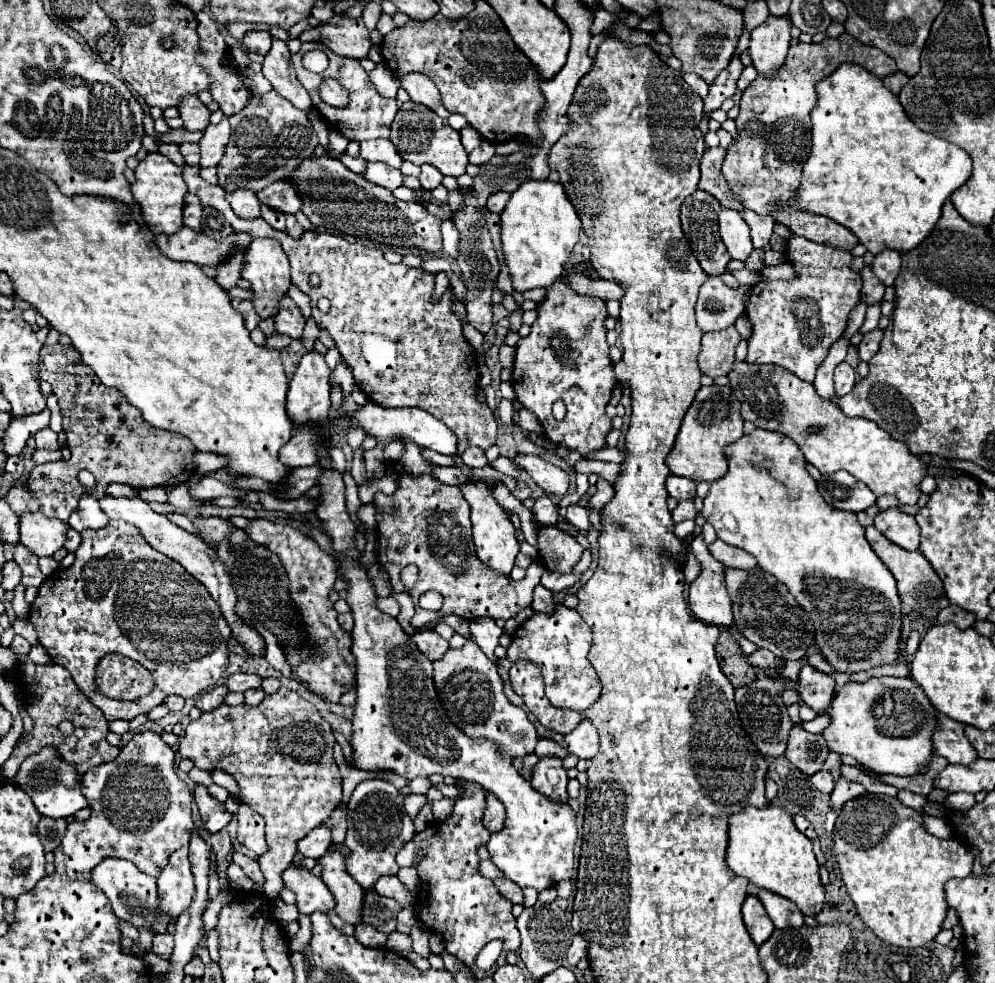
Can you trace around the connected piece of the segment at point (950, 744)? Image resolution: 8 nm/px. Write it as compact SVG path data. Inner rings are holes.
M937 714L941 718L941 734L933 738L937 746L937 754L947 758L949 764L961 764L961 766L971 766L977 760L977 752L967 740L963 732L963 724L957 720L951 720L943 714Z

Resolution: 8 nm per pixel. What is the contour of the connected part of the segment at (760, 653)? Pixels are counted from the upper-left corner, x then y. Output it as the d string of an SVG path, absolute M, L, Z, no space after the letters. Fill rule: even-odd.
M757 648L753 654L745 654L743 658L747 660L747 664L751 664L755 668L761 668L761 670L781 670L785 666L783 658L775 656L769 650L763 650L763 648Z

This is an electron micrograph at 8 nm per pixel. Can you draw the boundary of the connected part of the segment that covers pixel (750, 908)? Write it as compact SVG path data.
M749 894L743 902L743 922L757 946L761 946L775 930L771 918L767 916L767 910L761 906L761 900L753 894Z

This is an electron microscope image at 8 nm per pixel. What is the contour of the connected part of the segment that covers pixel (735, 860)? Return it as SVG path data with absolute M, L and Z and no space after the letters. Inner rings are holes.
M773 804L761 810L747 808L731 816L727 866L753 886L789 898L805 916L817 916L825 906L825 888L819 880L819 864L811 840L795 828L785 810Z

